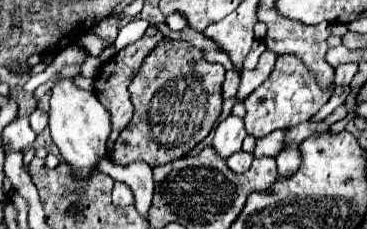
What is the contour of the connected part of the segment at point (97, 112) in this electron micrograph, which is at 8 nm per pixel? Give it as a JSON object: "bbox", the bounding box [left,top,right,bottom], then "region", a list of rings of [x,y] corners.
{"bbox":[50,77,110,177],"region":[[[60,77],[54,81],[54,87],[50,89],[50,131],[52,131],[52,141],[56,143],[56,147],[60,149],[62,157],[66,163],[72,165],[72,171],[76,177],[86,177],[98,163],[100,157],[106,155],[106,141],[110,135],[110,113],[108,109],[98,101],[98,97],[94,97],[94,93],[90,91],[82,91],[80,87],[76,87],[74,77]]]}

